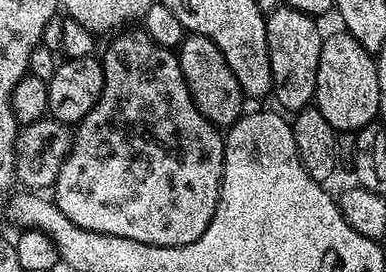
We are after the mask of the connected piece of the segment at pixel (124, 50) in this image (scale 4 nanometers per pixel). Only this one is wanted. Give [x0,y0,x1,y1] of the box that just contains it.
[52,28,223,246]

